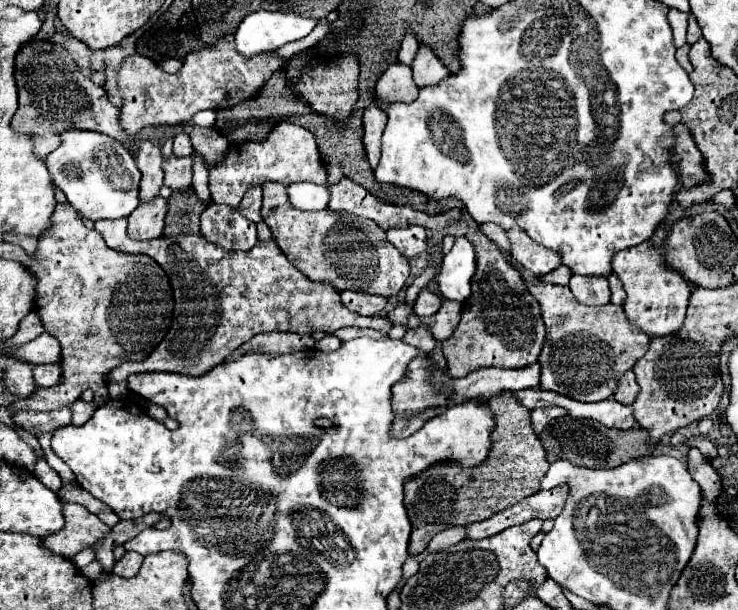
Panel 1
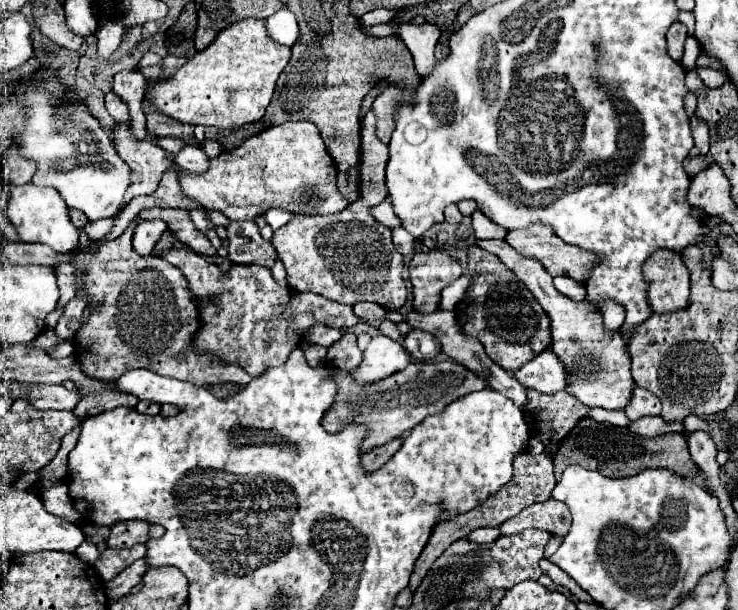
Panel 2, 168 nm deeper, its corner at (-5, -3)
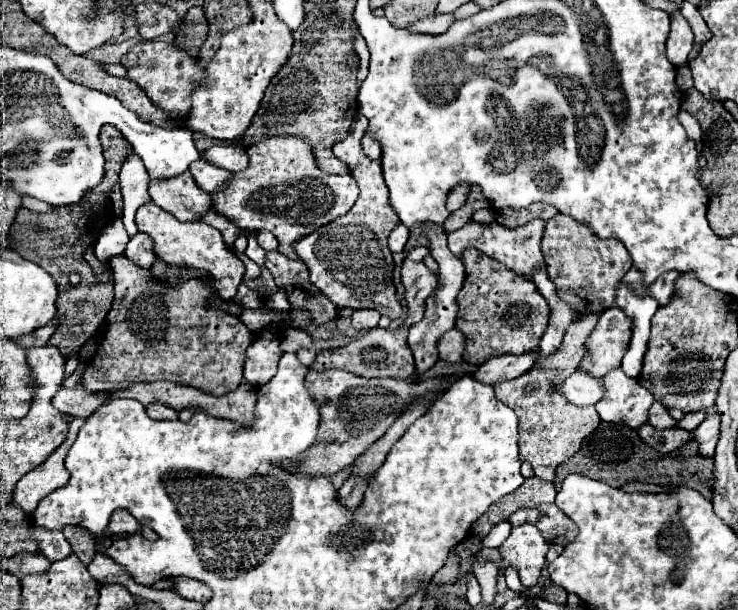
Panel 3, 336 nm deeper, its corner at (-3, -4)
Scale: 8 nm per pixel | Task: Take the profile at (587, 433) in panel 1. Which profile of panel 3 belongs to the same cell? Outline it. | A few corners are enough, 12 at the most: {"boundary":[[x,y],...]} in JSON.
{"boundary":[[602,423],[558,465],[624,487],[684,485],[710,499],[714,463],[688,441],[650,449],[626,425]]}

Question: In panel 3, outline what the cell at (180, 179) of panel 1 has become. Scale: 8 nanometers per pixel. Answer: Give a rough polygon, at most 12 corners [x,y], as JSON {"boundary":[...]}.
{"boundary":[[306,137],[248,147],[248,167],[210,193],[278,251],[348,213],[350,173],[326,175]]}

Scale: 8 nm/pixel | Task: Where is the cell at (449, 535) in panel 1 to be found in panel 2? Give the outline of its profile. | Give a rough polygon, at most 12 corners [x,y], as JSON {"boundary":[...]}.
{"boundary":[[482,528],[468,534],[468,540],[490,544],[500,538],[498,528]]}

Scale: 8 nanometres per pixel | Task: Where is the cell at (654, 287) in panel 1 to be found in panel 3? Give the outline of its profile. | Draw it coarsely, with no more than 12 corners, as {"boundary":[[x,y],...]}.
{"boundary":[[668,271],[650,293],[660,307],[670,303],[678,271]]}

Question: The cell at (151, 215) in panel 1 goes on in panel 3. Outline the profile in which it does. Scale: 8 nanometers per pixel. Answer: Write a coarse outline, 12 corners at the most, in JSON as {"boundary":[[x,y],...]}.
{"boundary":[[136,233],[126,247],[132,263],[150,269],[154,243]]}

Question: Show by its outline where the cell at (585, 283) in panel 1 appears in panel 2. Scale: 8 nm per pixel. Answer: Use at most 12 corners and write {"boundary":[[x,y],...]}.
{"boundary":[[602,304],[604,328],[618,332],[624,324],[620,304]]}

